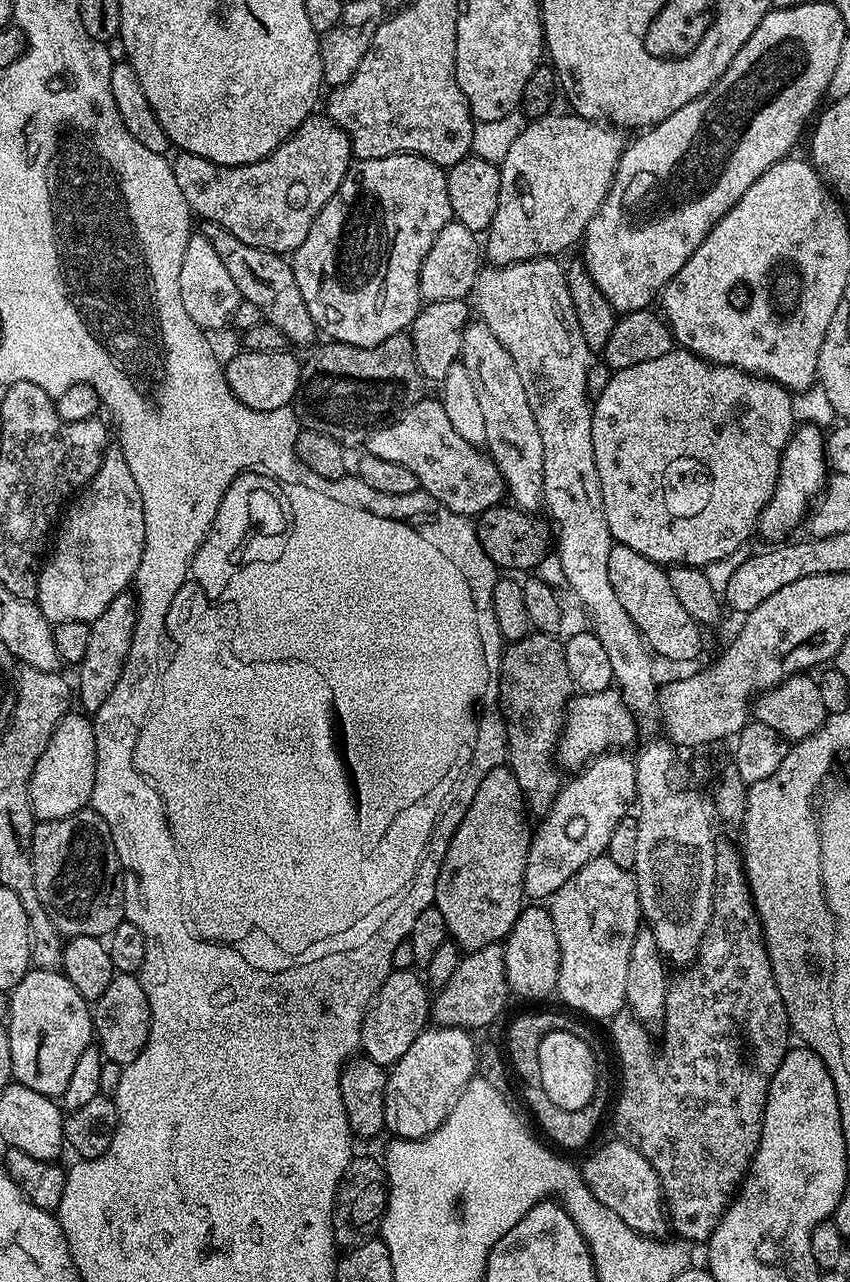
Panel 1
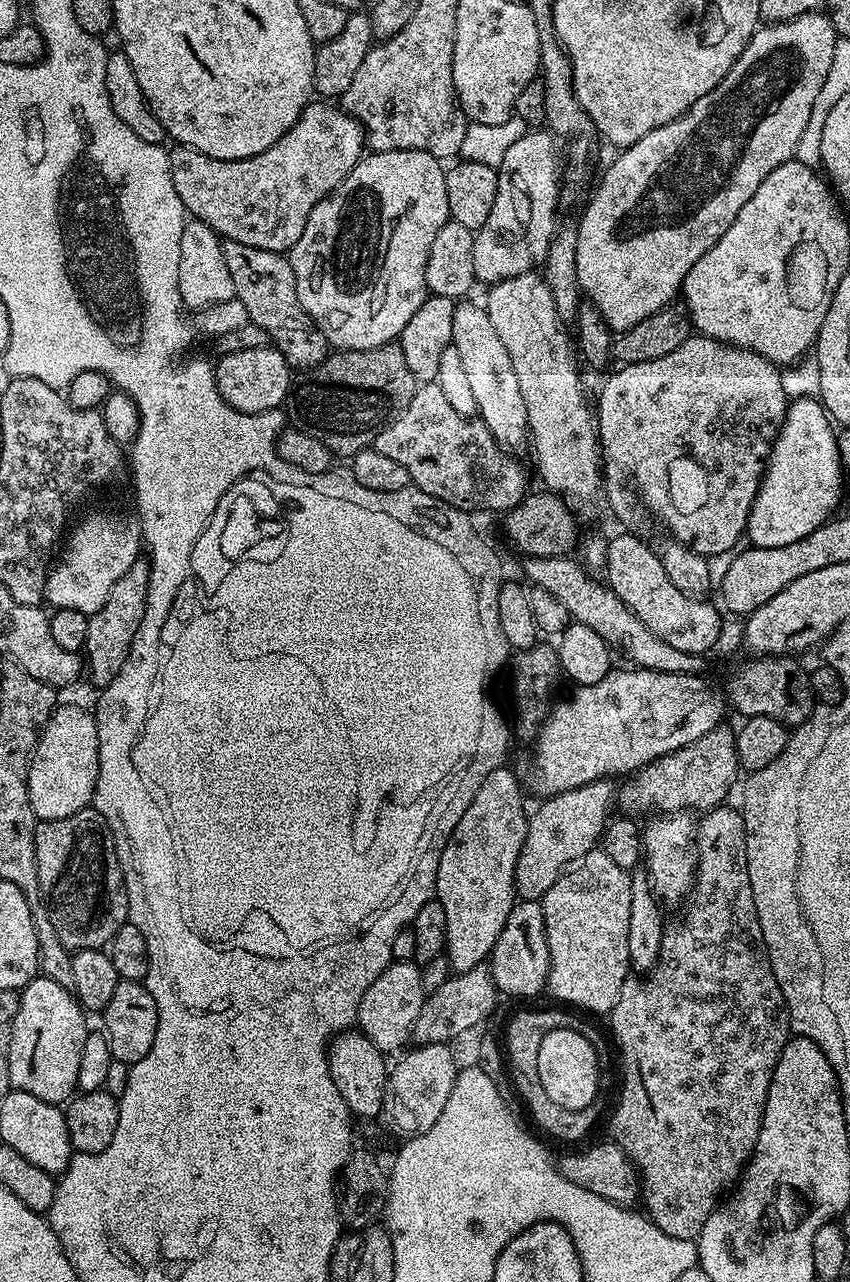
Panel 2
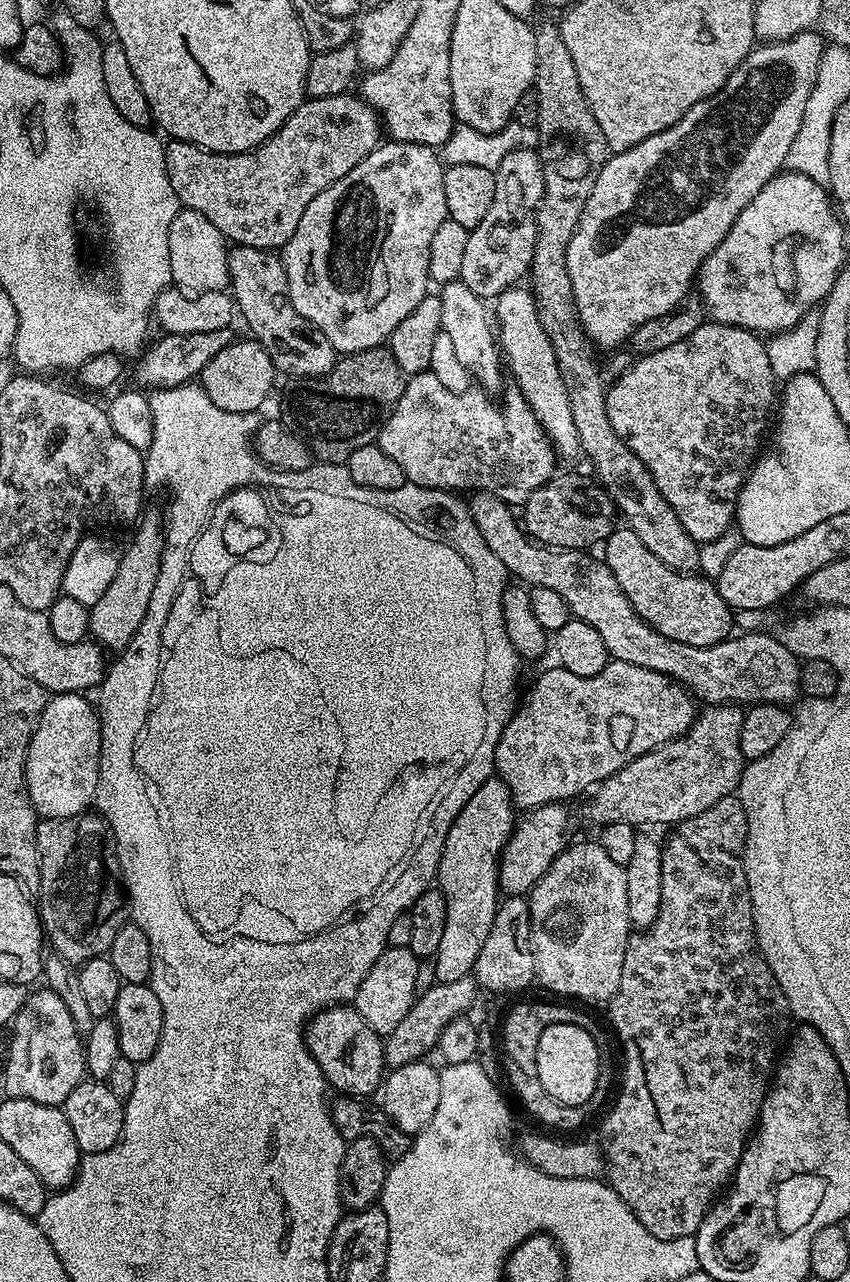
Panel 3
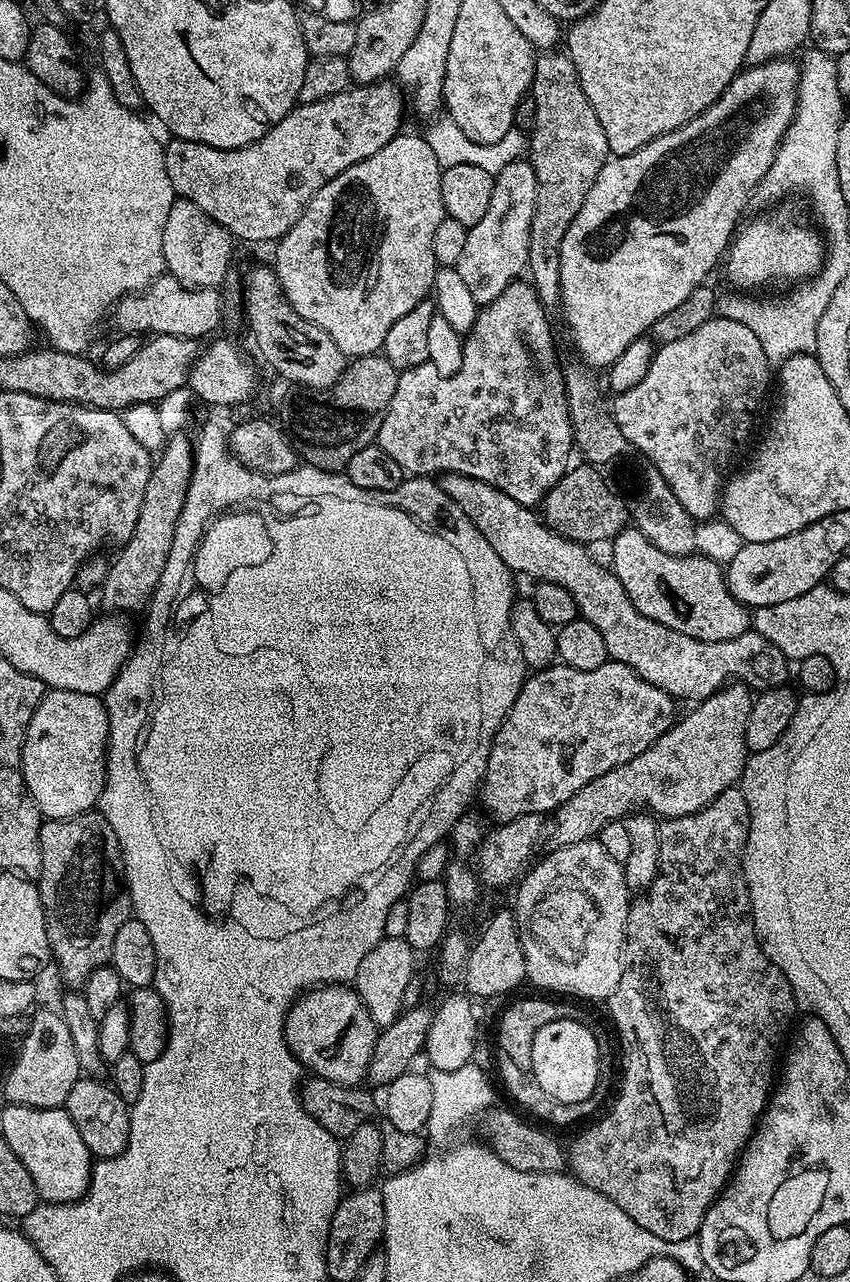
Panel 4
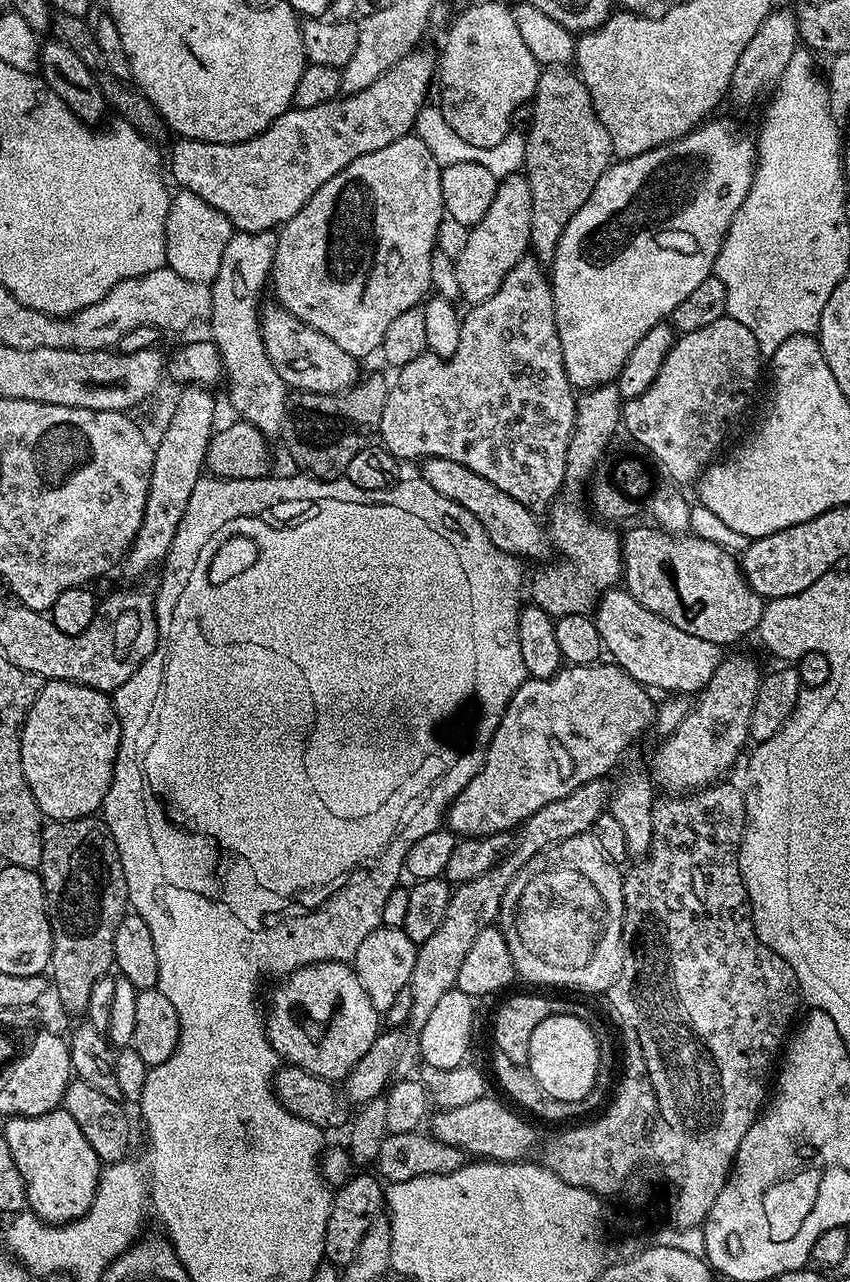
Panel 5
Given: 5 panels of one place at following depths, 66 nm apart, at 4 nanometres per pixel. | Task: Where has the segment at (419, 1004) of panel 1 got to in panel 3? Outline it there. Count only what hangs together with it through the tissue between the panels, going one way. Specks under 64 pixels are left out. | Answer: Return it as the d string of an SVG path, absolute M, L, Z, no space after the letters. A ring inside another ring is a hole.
M385 948L384 952L370 966L370 974L362 978L362 986L358 986L358 994L354 1001L354 1007L362 1018L366 1018L366 1026L374 1030L381 1038L389 1036L406 1014L415 1004L418 986L418 966L421 957L416 956L408 948Z

